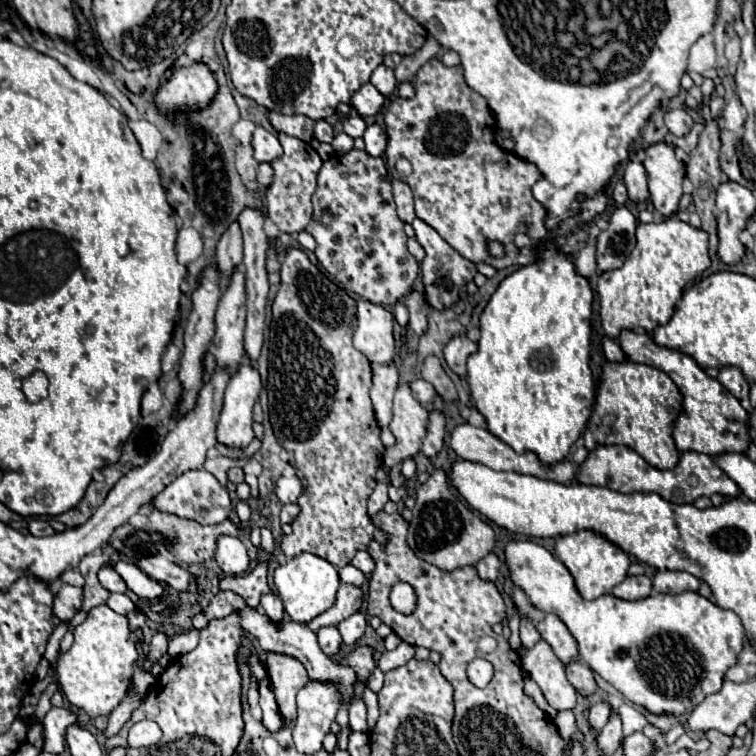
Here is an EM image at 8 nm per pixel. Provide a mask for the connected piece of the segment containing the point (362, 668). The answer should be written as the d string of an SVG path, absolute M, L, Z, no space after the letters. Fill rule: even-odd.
M359 647L355 649L351 655L347 655L343 659L343 665L349 665L357 671L357 677L361 681L367 681L367 677L371 675L371 671L375 669L375 661L373 661L373 651L369 647Z

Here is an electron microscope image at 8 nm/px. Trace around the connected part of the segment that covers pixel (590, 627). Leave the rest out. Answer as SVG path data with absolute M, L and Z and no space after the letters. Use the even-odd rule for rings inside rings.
M509 541L505 547L505 563L511 573L511 581L525 591L529 601L541 611L555 613L567 625L569 633L579 643L581 659L615 689L619 689L629 701L635 701L653 713L681 715L691 711L693 705L699 705L707 695L717 693L717 689L721 689L725 669L737 661L737 653L743 649L747 635L739 617L733 611L713 605L699 593L653 593L641 601L623 601L613 595L601 595L595 601L585 601L577 593L573 577L565 565L533 541Z

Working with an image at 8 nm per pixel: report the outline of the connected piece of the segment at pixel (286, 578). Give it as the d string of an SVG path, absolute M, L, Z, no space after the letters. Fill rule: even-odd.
M301 553L299 557L293 557L275 569L275 587L283 601L285 615L289 615L295 623L309 623L313 617L333 607L339 585L341 581L337 569L329 561L311 553Z

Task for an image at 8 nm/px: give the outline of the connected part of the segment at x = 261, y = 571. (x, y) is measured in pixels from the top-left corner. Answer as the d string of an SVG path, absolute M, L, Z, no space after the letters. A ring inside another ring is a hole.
M259 563L253 571L245 573L245 575L221 579L221 589L235 591L235 593L239 593L247 601L247 605L257 607L259 605L259 597L263 593L269 593L267 563Z

